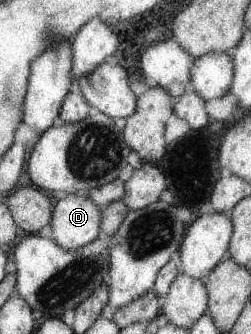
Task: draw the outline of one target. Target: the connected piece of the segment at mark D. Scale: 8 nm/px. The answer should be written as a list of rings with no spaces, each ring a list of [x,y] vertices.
[[[84,193],[61,195],[51,228],[63,248],[84,247],[100,235],[101,208]]]

